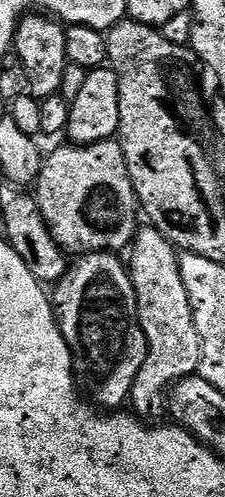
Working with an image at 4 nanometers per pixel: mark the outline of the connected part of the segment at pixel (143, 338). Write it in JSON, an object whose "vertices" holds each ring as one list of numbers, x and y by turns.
{"vertices":[[114,252,80,255,53,288,59,329,71,347,76,373,87,379,84,384,82,381,82,391,100,409,107,408,103,410,122,409,123,403,131,400,135,379,147,357,147,335,139,321,137,294,128,265,119,259]]}

